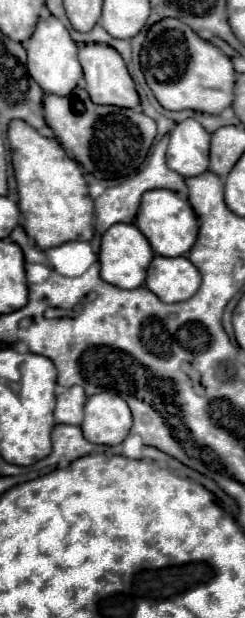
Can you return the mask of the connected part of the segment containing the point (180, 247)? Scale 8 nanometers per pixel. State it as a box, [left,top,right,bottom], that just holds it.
[135,189,197,257]

